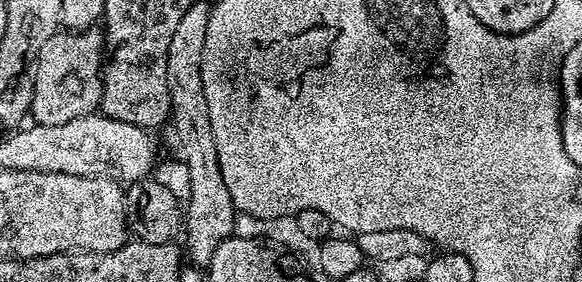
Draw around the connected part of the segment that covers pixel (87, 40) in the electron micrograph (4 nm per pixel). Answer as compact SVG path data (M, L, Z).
M59 31L48 42L48 46L38 57L36 82L34 83L34 97L30 107L30 116L34 124L44 126L64 126L64 122L72 122L81 116L88 116L99 111L102 103L102 77L104 73L104 36L101 31L72 32Z

